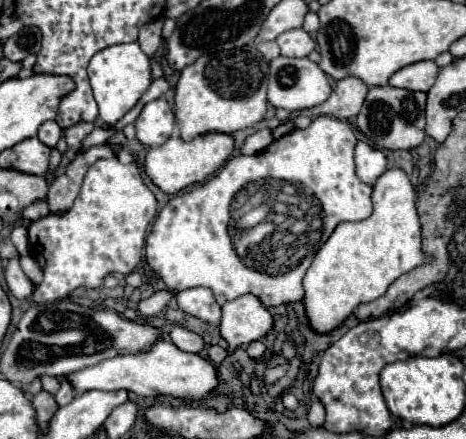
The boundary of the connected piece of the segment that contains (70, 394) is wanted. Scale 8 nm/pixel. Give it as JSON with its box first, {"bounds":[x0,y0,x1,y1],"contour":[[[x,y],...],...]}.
{"bounds":[54,380,76,406],"contour":[[[60,380],[60,382],[62,382],[62,386],[60,386],[60,390],[54,394],[54,400],[56,400],[58,406],[66,406],[66,404],[76,396],[76,392],[72,390],[72,386],[70,386],[66,380]]]}

